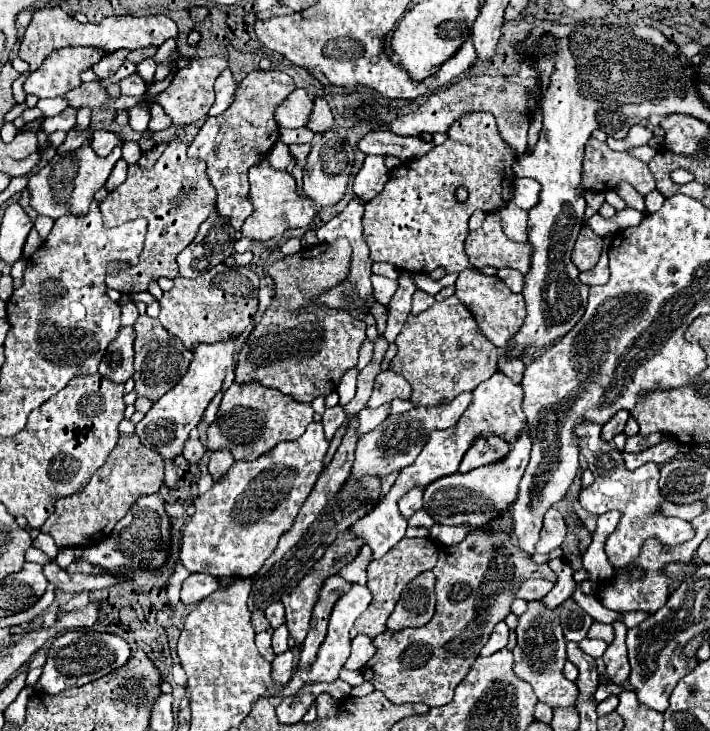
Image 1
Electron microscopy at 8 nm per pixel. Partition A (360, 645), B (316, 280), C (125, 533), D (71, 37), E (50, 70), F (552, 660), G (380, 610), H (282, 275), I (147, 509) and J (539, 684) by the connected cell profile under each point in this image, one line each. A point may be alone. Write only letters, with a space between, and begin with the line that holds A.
A
B H
C I
D
E
F J
G

